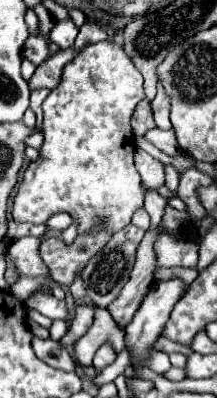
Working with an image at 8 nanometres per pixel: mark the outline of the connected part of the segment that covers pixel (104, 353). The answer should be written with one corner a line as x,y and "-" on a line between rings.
101,346
101,350
97,350
97,354
95,354
95,358
93,358
93,368
95,368
97,372
101,372
101,370
103,370
105,366
109,366
113,360
115,360
113,350
111,350
109,346

